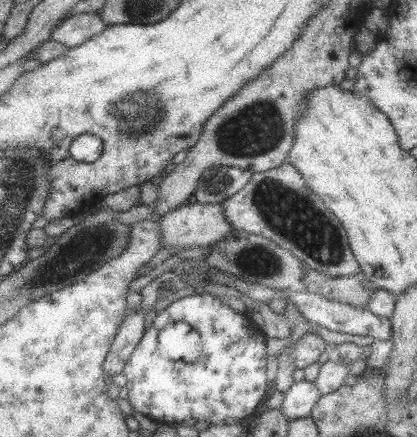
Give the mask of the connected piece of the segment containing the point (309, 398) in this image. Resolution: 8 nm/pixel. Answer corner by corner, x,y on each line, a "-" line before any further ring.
296,381
285,392
281,406
283,415
288,420
296,420
311,416
313,408
321,399
318,387
310,381

